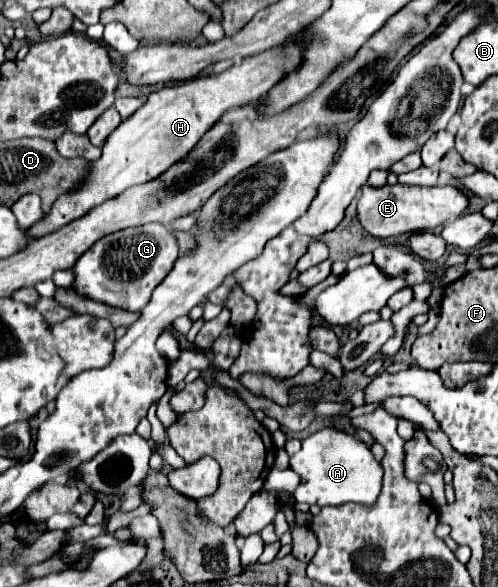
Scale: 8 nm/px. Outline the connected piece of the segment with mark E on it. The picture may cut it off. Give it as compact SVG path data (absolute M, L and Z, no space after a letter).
M368 184L362 186L362 194L356 206L356 218L362 228L374 238L386 240L400 234L414 234L422 230L434 230L436 226L444 226L448 220L456 220L462 216L468 206L468 198L456 186L408 186L408 184L386 184L382 188L372 188Z

